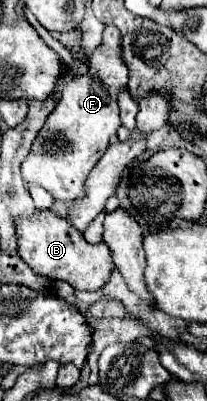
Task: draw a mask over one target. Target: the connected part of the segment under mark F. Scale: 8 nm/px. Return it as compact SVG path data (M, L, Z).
M114 25L102 33L102 45L88 57L88 73L62 85L62 95L44 127L38 131L28 157L22 163L26 183L38 183L60 201L84 195L84 181L108 149L110 137L120 127L118 91L128 87L128 65L122 59L122 37Z

